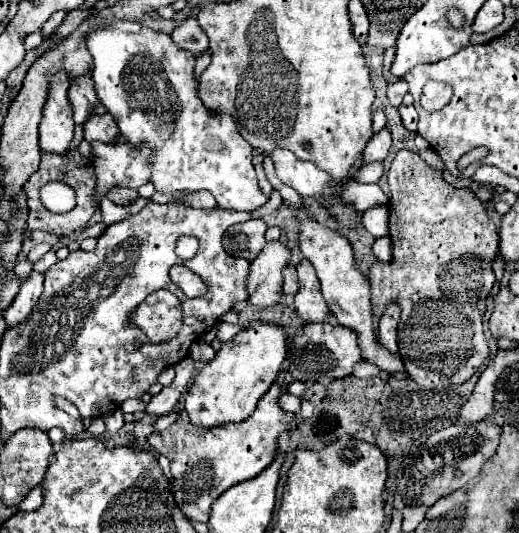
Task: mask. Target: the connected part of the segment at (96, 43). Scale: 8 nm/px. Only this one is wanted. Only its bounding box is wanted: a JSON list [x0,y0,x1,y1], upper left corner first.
[85,20,269,212]

